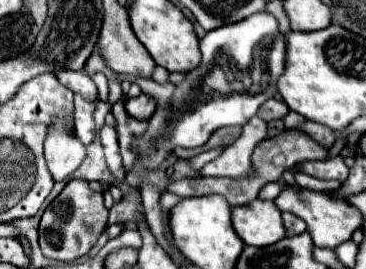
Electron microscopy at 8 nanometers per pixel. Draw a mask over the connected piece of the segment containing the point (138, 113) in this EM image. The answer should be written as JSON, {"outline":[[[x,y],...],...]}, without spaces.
{"outline":[[[141,92],[137,98],[129,98],[127,100],[127,110],[129,114],[133,114],[133,118],[141,118],[141,120],[149,120],[151,114],[157,108],[157,100],[145,92]]]}

